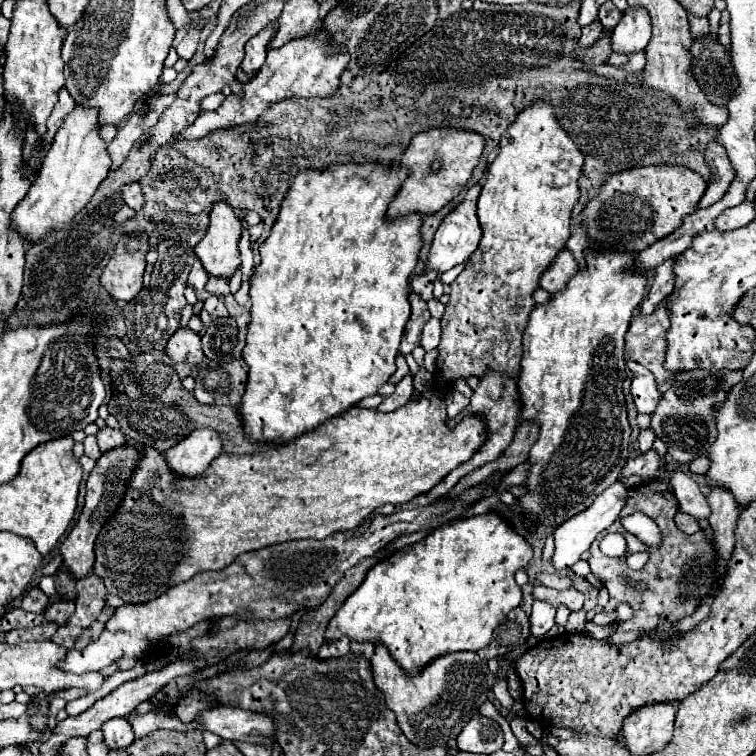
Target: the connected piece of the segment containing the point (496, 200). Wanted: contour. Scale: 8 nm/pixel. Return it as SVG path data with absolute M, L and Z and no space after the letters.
M539 100L537 106L525 108L525 112L517 116L515 124L505 130L499 154L487 170L487 178L477 202L477 218L483 230L479 248L473 252L473 256L469 256L463 272L451 284L451 300L441 318L443 334L435 382L441 382L443 388L449 388L459 378L483 378L489 370L497 370L507 378L519 376L519 360L523 354L521 336L529 314L535 308L533 292L539 288L539 278L543 272L547 272L557 254L567 248L567 240L571 236L571 210L579 200L577 180L581 176L581 168L583 156L573 140L561 132L549 104Z

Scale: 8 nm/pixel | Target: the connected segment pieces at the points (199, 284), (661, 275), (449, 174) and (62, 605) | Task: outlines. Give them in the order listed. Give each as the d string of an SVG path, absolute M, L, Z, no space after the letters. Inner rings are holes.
M197 260L189 272L189 286L193 286L195 290L203 290L203 286L207 284L207 278L209 278L209 274L203 270L201 262Z
M675 258L667 260L665 264L655 268L655 276L653 276L651 286L649 286L649 294L641 302L641 314L653 313L657 306L669 296L669 292L673 290L673 264L675 264Z
M429 128L425 132L415 134L401 158L401 166L407 166L411 174L403 182L395 200L391 202L389 216L405 216L411 212L427 216L441 210L465 188L475 166L479 164L483 148L485 148L485 138L467 128ZM437 158L441 160L441 168L437 172L431 172L429 166Z
M65 600L53 602L43 614L43 622L55 622L55 624L63 626L63 624L67 624L69 616L73 614L73 608L75 608L73 602L65 602Z

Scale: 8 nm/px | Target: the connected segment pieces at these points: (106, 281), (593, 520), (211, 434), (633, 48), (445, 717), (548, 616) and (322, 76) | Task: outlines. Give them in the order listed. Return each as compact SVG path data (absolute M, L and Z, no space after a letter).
M143 236L141 246L135 252L129 252L125 248L127 238L121 240L115 248L115 254L111 256L107 268L101 274L101 286L109 292L109 296L117 302L129 302L137 296L137 292L143 288L143 272L145 272L145 254L149 250L149 244Z
M617 480L601 496L597 496L597 500L587 510L569 518L565 524L561 524L555 530L555 554L553 554L553 560L551 560L553 566L557 570L569 570L579 560L579 556L585 550L589 550L589 546L597 538L597 534L601 534L605 528L609 528L619 518L619 512L625 506L625 502L627 502L627 488L623 486L621 480Z
M197 428L171 450L167 450L167 462L179 476L199 476L207 470L211 460L221 454L221 436L211 428Z
M629 8L619 24L613 28L611 34L611 46L617 54L635 54L645 50L645 46L651 40L651 28L649 28L649 16L645 12Z
M375 646L375 656L371 660L375 686L383 692L385 704L397 716L397 724L407 740L419 748L435 748L453 742L461 728L479 714L479 706L487 700L489 686L495 684L495 676L473 652L455 652L433 660L429 668L415 678L407 678L395 660L385 652L385 648Z
M535 600L529 620L531 620L531 630L529 630L531 636L541 640L555 626L555 608L551 604L547 604L547 602Z
M319 30L313 36L291 40L281 48L269 48L267 60L265 60L265 66L261 68L261 72L253 80L247 80L247 84L243 84L243 88L245 88L243 100L239 100L235 94L227 96L217 110L201 112L189 128L185 128L181 134L175 136L173 142L177 142L177 140L199 140L199 138L203 138L203 136L207 136L215 130L225 130L225 128L231 128L231 126L255 122L259 116L265 114L265 110L271 104L281 102L285 98L293 98L293 96L295 98L333 96L335 90L339 88L339 76L345 70L345 64L349 62L349 54L345 54L341 46L339 48L329 46L329 52L325 52L327 42L331 42L329 36L323 30Z

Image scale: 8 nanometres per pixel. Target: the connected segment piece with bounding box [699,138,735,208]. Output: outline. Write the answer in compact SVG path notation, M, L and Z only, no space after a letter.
M717 138L709 140L709 144L705 148L705 164L709 166L713 176L711 176L711 180L707 184L705 194L699 200L701 208L707 208L709 204L715 204L717 200L721 200L723 194L727 192L729 184L735 178L735 168L731 166L731 162L727 158L727 152L725 152L723 144Z

